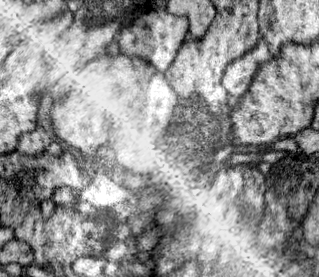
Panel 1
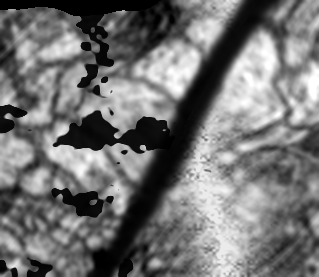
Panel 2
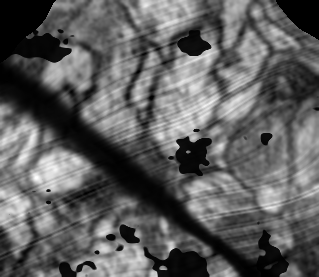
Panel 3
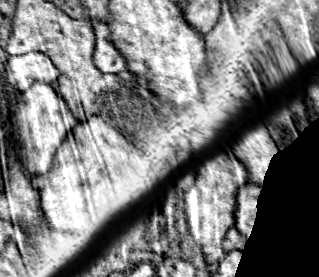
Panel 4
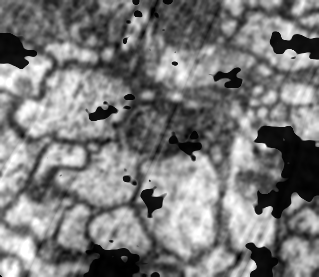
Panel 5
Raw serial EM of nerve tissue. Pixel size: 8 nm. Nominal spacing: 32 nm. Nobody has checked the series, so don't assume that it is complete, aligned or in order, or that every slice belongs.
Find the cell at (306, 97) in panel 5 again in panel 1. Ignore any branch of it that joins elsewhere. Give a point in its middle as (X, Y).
(91, 267)

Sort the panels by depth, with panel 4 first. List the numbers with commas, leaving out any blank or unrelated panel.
4, 1, 3, 2, 5

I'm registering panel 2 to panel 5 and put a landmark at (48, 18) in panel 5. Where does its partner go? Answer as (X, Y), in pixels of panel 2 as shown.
(317, 154)

